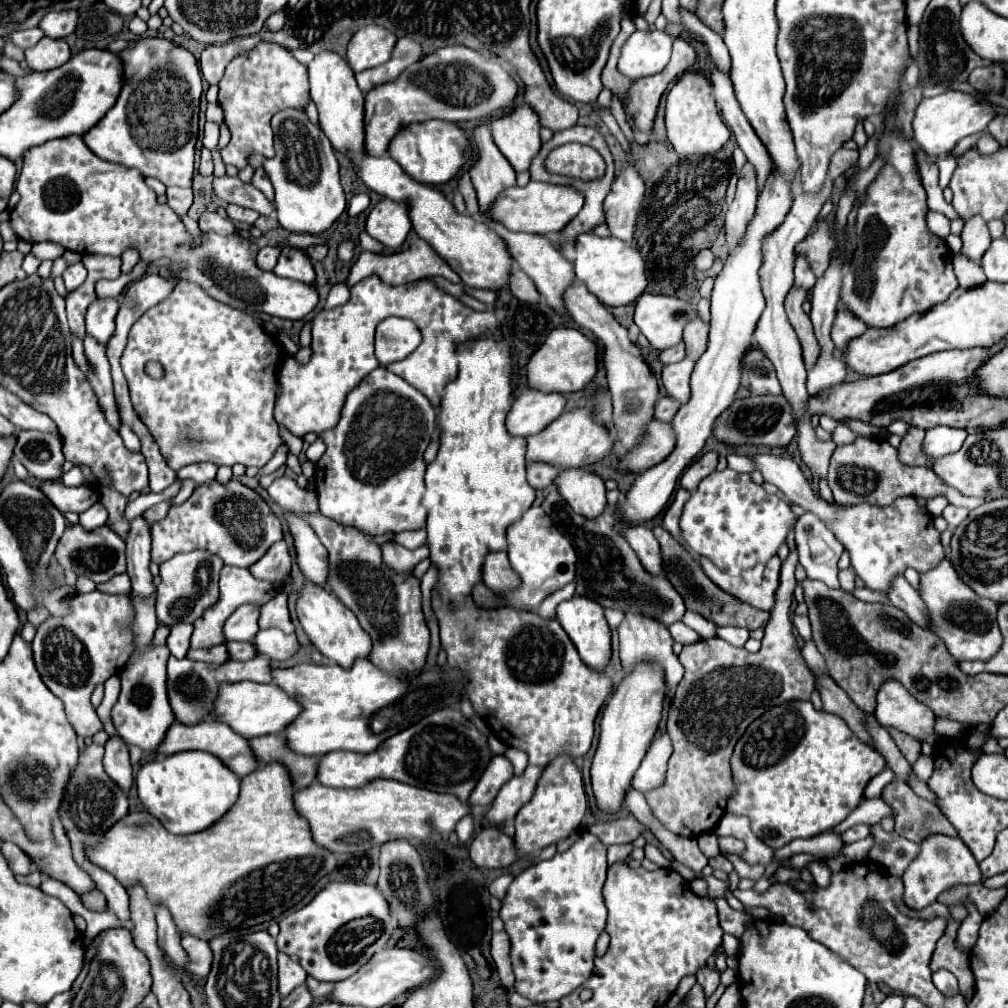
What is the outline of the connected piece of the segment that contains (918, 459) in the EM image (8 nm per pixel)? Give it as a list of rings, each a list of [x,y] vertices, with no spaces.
[[[912,427],[908,431],[908,435],[902,439],[900,447],[898,447],[898,457],[906,463],[906,465],[922,465],[922,467],[932,467],[932,459],[928,459],[922,453],[922,437],[924,437],[924,429]]]

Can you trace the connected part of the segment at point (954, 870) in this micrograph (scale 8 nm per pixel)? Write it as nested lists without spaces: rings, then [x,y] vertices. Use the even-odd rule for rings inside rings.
[[[930,835],[928,841],[920,843],[920,855],[908,865],[906,873],[902,875],[902,881],[904,881],[904,903],[910,909],[924,909],[926,905],[934,903],[936,897],[942,891],[950,889],[952,885],[980,883],[982,875],[978,869],[978,861],[958,837]]]

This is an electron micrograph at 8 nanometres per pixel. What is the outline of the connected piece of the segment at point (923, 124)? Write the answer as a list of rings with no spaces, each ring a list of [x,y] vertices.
[[[948,91],[948,93],[936,95],[936,97],[924,97],[920,101],[920,105],[916,109],[916,117],[912,121],[914,143],[926,155],[938,157],[938,155],[950,153],[962,137],[986,131],[992,117],[994,117],[994,109],[990,105],[978,103],[974,99],[974,95],[970,95],[970,93]]]

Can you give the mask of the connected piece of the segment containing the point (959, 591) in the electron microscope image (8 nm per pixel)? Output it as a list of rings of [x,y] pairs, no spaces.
[[[944,559],[936,569],[930,569],[930,573],[920,575],[920,593],[934,621],[930,629],[938,633],[938,637],[942,637],[956,661],[988,661],[1000,651],[1002,633],[996,621],[998,607],[968,589],[968,585],[962,583],[954,573],[954,567],[948,559]]]

